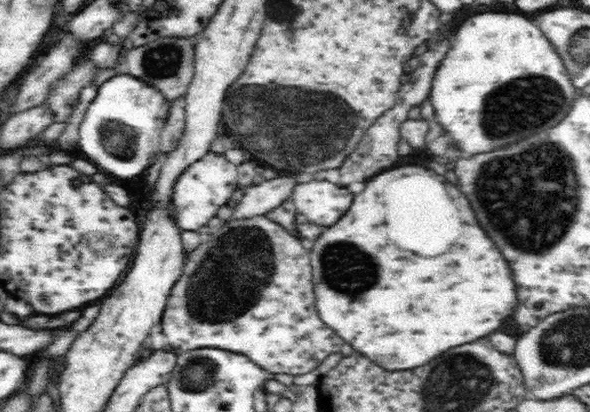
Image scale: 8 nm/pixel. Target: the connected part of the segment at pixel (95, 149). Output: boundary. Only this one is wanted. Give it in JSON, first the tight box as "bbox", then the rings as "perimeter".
{"bbox":[79,73,171,180],"perimeter":[[[118,73],[104,81],[97,88],[97,95],[89,104],[83,121],[79,124],[79,150],[82,156],[87,156],[98,168],[112,178],[132,180],[140,176],[152,164],[152,152],[158,152],[159,136],[165,125],[171,103],[154,87],[130,75]]]}

